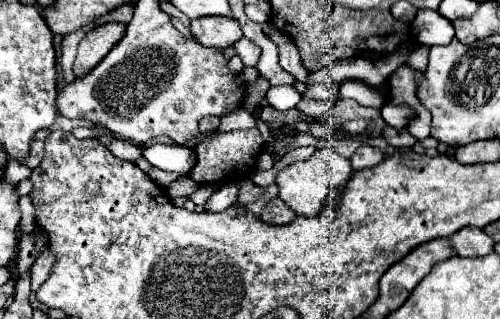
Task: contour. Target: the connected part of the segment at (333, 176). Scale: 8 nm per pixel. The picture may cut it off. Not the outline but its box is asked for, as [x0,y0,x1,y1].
[275,147,353,217]

